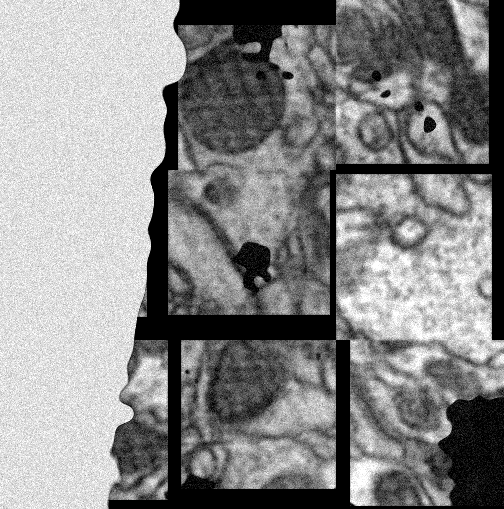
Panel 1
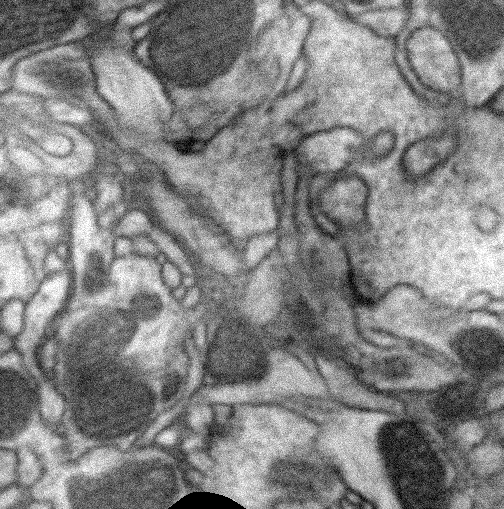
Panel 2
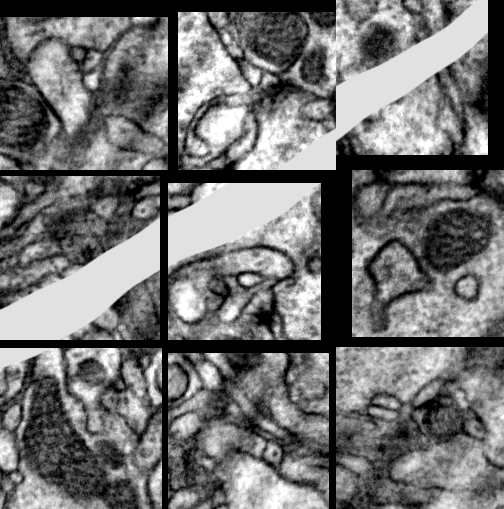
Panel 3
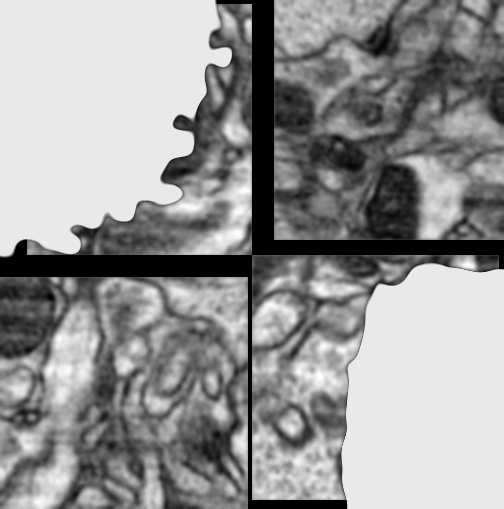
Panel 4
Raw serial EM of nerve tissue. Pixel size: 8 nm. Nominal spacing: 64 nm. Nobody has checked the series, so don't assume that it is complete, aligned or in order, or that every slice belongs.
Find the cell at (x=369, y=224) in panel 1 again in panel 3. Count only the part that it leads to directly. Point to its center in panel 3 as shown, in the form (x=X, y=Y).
(x=268, y=263)

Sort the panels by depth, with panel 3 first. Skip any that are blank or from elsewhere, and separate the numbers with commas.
3, 2, 4, 1

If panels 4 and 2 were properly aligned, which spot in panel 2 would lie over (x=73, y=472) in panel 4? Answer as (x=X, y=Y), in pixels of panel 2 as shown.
(x=150, y=198)

